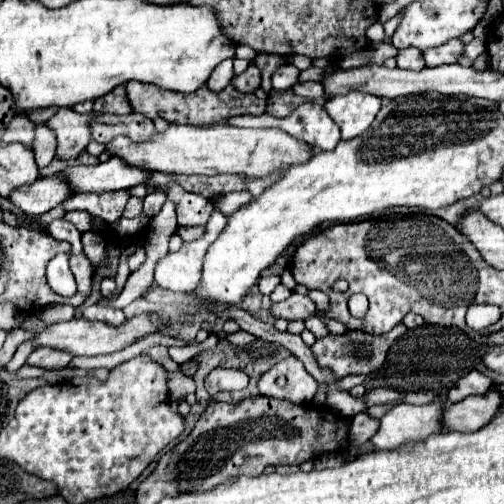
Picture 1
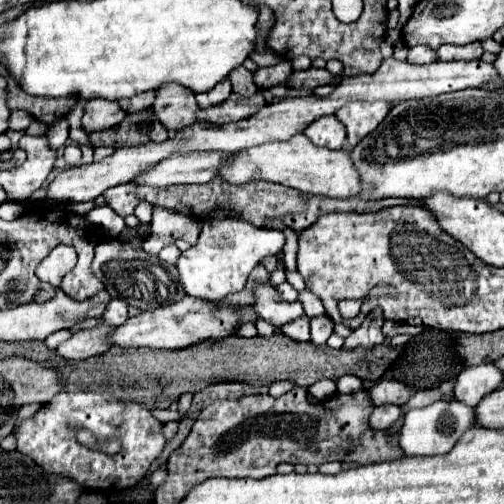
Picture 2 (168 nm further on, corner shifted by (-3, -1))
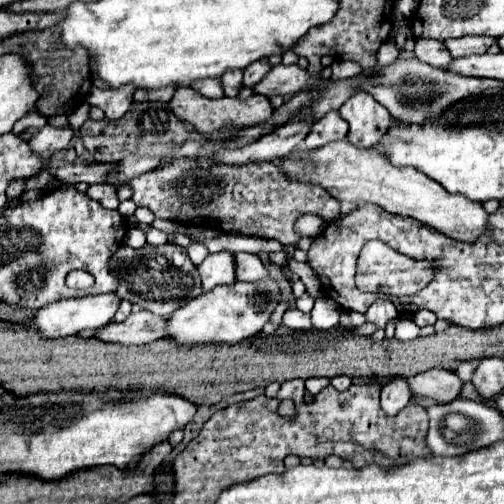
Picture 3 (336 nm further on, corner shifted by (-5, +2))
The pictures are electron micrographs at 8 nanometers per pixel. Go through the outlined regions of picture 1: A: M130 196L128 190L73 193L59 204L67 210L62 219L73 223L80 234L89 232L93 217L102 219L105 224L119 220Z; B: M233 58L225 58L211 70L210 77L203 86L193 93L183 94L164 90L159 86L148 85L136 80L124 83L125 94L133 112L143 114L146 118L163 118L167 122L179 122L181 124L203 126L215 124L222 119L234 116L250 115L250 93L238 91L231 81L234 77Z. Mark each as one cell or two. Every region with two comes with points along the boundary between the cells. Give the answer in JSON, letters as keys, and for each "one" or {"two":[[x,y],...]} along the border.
{"A":{"two":[[67,211],[71,209],[84,209],[92,217]]},"B":{"two":[[230,83],[218,90],[211,89],[205,84]]}}

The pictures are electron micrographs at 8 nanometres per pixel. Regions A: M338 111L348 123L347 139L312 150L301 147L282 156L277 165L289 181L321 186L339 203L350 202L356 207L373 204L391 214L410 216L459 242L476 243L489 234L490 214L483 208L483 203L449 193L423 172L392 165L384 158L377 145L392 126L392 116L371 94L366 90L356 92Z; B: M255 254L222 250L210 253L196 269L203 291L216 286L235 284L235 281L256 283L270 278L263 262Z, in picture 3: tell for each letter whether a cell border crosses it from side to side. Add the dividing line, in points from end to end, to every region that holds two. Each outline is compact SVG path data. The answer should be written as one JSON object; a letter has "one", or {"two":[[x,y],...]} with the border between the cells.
{"A":{"two":[[346,139],[359,147],[376,146]]},"B":{"two":[[236,253],[235,276],[238,280]]}}

